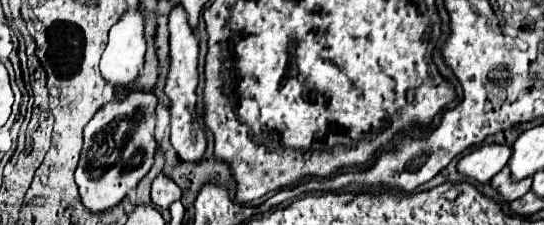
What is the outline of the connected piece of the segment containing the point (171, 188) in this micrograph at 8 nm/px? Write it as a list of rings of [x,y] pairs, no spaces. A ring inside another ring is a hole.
[[[159,175],[155,181],[153,181],[153,187],[151,187],[151,201],[161,207],[161,209],[167,209],[173,201],[179,201],[181,199],[181,189],[165,175]]]

